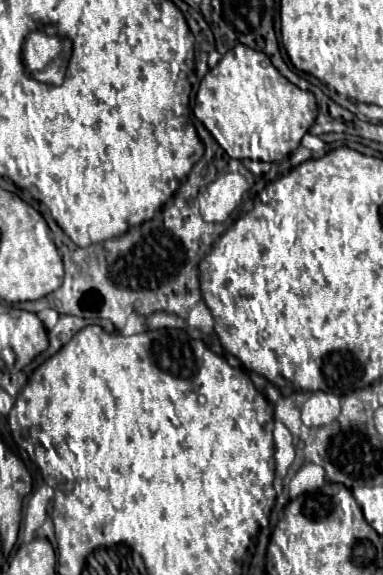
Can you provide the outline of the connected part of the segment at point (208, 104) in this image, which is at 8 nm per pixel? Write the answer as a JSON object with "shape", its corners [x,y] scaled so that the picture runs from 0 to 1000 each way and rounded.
{"shape":[[[616,77],[595,87],[580,104],[554,118],[522,143],[512,163],[507,202],[548,226],[564,247],[595,264],[601,275],[616,278],[689,278],[689,282],[726,282],[762,268],[778,254],[789,237],[809,226],[825,209],[825,170],[815,160],[794,160],[762,143],[752,143],[705,108],[689,90],[658,87],[637,77]]]}

